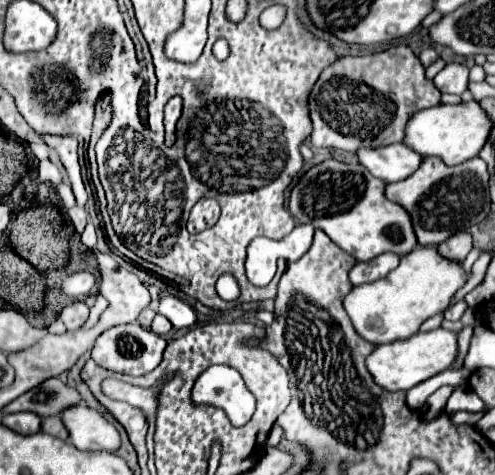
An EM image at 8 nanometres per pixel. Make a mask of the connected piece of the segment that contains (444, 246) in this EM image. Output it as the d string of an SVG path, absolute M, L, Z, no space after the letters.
M456 232L454 236L450 236L450 240L438 244L438 254L452 262L462 262L470 250L472 250L472 236L468 232Z

